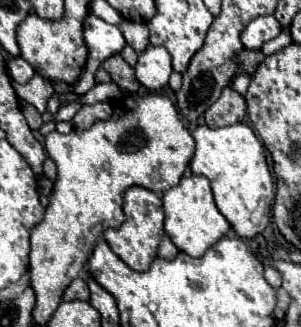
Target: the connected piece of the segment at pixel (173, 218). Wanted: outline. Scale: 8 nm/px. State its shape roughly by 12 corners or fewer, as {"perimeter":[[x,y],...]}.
{"perimeter":[[206,176],[164,192],[166,234],[200,258],[230,230]]}

